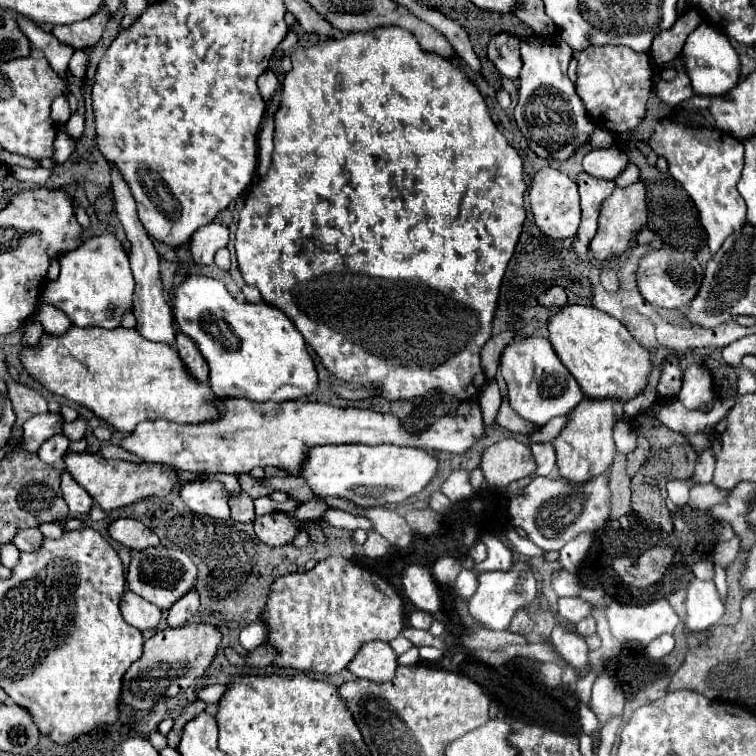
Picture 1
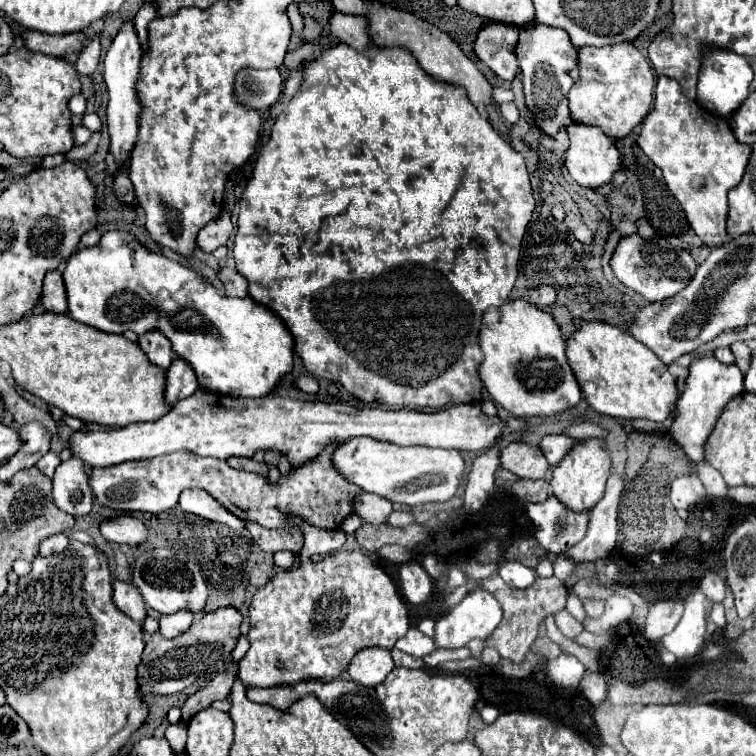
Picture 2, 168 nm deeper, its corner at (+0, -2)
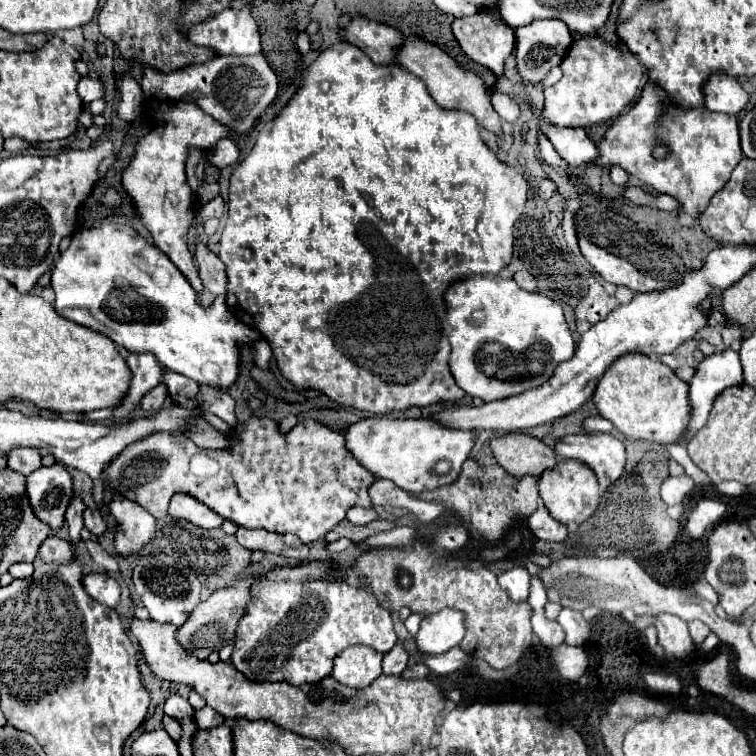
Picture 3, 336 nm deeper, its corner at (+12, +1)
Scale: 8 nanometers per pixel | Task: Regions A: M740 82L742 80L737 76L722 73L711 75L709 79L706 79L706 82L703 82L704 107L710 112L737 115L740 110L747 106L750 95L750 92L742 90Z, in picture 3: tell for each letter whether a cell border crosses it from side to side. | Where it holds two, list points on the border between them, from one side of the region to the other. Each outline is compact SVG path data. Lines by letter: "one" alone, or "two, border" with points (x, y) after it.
A: one

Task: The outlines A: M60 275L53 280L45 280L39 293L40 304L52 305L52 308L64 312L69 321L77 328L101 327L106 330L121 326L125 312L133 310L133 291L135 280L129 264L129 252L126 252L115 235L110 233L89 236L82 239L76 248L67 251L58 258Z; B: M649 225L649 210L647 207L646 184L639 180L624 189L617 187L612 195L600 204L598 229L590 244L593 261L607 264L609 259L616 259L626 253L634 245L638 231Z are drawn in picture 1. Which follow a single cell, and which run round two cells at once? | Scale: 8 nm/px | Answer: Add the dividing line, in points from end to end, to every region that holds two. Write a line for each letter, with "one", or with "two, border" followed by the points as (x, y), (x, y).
A: one
B: one

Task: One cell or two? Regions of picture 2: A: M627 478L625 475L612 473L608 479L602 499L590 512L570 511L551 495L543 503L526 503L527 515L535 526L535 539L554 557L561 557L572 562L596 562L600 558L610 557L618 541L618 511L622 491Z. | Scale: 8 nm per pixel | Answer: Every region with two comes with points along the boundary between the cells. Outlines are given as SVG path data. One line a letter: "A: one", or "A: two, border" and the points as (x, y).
A: two, border (589, 512), (583, 537), (563, 550), (559, 556)

